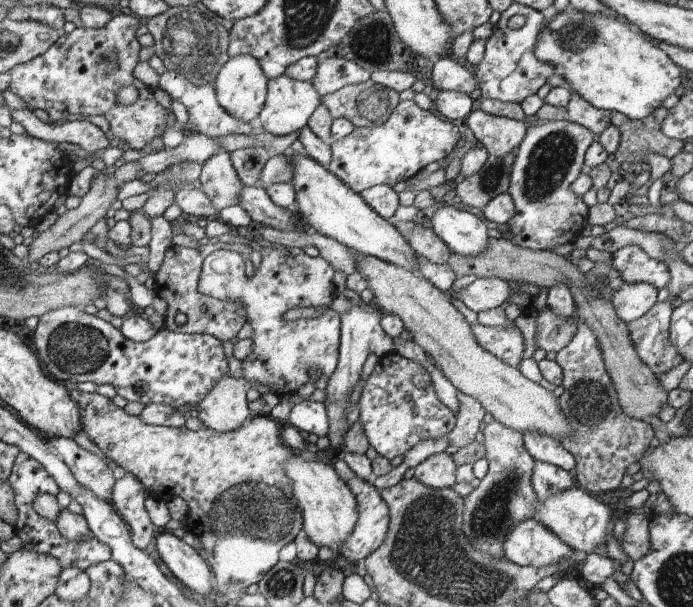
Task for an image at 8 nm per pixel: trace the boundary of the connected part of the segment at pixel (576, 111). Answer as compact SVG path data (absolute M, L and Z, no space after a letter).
M574 93L566 107L570 122L582 125L594 134L600 134L611 124L610 111L597 109Z

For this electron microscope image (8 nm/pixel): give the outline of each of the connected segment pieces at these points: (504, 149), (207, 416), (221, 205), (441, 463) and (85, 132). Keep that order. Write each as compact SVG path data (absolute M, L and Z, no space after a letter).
M475 107L466 120L467 128L470 128L475 136L475 144L487 148L490 154L499 157L511 154L523 142L523 139L526 138L528 128L524 126L524 123L524 121L517 121L512 117L488 114L478 107Z
M227 372L227 375L224 375L215 384L210 394L196 405L203 426L223 433L242 426L242 423L252 414L247 407L249 402L246 399L246 392L248 389L248 381L244 377L234 377L230 372Z
M222 150L211 156L202 165L199 180L201 188L219 212L239 204L245 186L228 152Z
M442 451L420 461L414 467L415 477L432 488L448 488L456 484L457 467L455 456Z
M32 108L15 109L11 111L11 118L14 122L19 122L28 135L44 141L69 142L78 144L86 152L96 152L96 150L106 150L110 146L110 141L98 126L87 120L63 121L56 125L44 123L32 113Z

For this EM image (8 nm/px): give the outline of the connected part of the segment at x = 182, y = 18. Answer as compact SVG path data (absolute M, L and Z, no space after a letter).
M198 2L194 7L172 7L147 22L148 32L156 45L156 55L162 59L168 71L191 77L194 84L214 82L223 70L230 53L231 32L228 19L212 12L207 5Z

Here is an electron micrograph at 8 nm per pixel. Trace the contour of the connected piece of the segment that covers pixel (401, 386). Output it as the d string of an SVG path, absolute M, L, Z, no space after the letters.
M395 350L379 357L360 393L357 396L359 421L363 424L368 442L378 455L390 461L405 455L417 442L447 436L457 421L457 416L438 400L432 388L430 370L416 361L402 358Z

